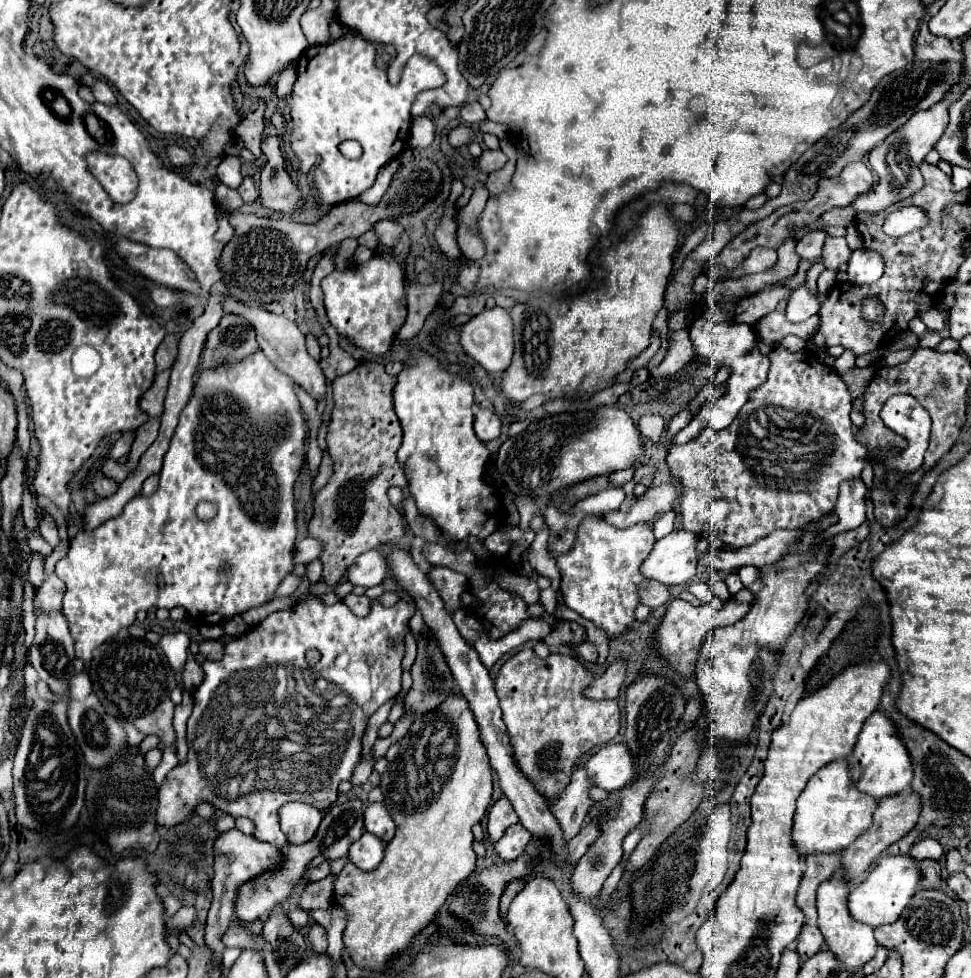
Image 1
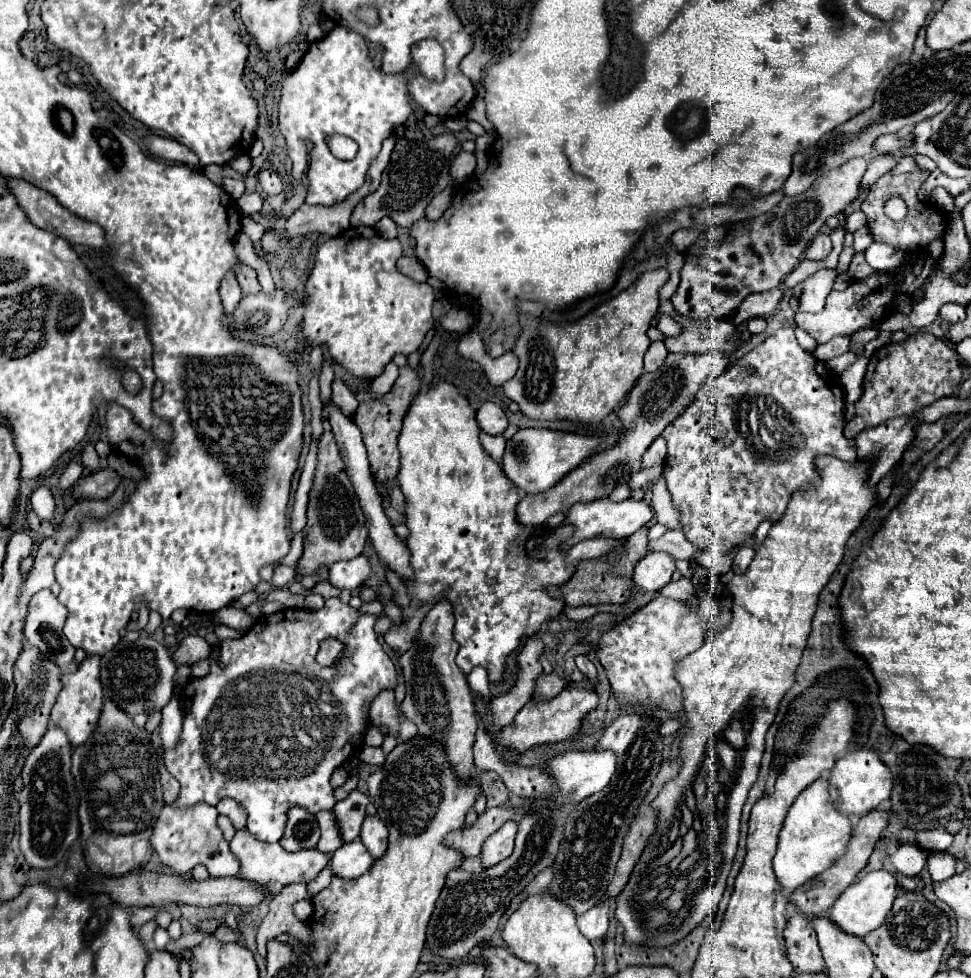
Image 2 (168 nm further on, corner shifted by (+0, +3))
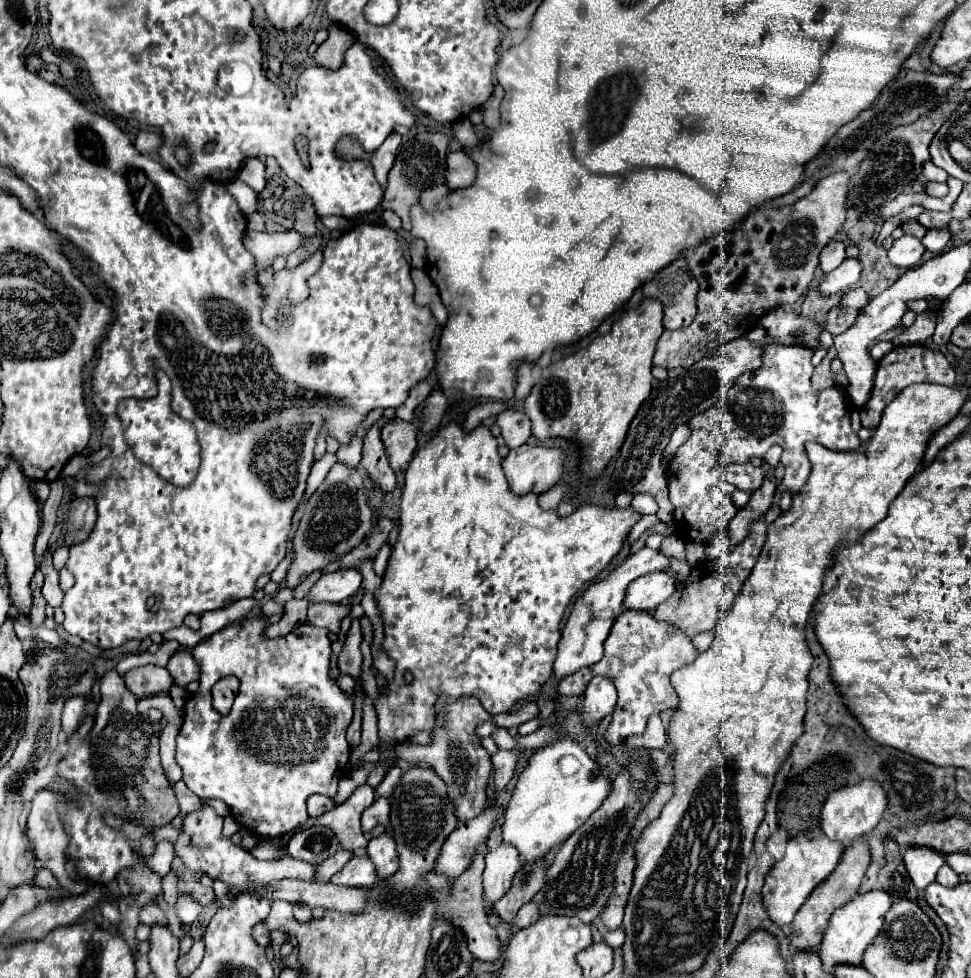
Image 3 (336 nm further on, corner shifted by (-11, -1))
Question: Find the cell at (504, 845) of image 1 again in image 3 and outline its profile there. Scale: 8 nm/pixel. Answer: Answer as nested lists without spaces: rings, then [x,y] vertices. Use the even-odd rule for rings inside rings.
[[[499,844],[491,848],[487,854],[487,866],[483,872],[483,900],[487,904],[487,912],[493,912],[497,900],[501,900],[511,888],[515,872],[521,868],[519,856],[515,848],[509,844]]]

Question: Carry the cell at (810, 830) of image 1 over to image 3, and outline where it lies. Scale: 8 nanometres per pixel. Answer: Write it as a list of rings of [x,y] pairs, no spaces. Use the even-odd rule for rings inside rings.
[[[819,828],[805,836],[797,836],[789,840],[785,856],[775,862],[775,866],[769,870],[761,896],[763,896],[763,906],[769,914],[769,918],[779,926],[787,926],[793,922],[795,912],[801,908],[801,904],[807,900],[807,896],[835,870],[843,854],[843,846],[839,842],[827,840]]]

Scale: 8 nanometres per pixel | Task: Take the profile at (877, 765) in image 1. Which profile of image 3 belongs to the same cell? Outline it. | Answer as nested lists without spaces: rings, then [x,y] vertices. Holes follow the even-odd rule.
[[[861,780],[853,786],[845,786],[831,792],[821,810],[821,830],[829,840],[851,844],[853,840],[869,834],[879,824],[885,808],[887,808],[887,794],[883,792],[883,788],[879,788],[875,780]]]

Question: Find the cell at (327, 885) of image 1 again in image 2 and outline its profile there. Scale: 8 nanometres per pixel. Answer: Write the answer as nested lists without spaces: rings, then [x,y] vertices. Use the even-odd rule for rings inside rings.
[[[292,884],[284,886],[284,890],[270,902],[270,912],[264,918],[264,922],[258,928],[258,954],[266,956],[266,940],[276,938],[282,932],[288,932],[296,936],[302,944],[312,946],[312,932],[308,926],[304,926],[302,920],[294,916],[294,904],[300,900],[312,900],[312,896],[306,890],[306,884]]]

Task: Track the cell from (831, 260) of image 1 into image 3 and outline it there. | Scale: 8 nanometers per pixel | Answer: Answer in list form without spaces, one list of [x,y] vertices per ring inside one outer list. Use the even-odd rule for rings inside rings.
[[[831,240],[831,244],[827,244],[827,248],[823,248],[819,256],[819,268],[823,270],[823,274],[829,274],[843,260],[845,260],[845,244],[841,240]]]

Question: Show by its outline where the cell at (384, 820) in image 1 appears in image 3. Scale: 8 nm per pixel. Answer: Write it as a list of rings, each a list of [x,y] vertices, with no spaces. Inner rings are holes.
[[[381,834],[381,836],[373,838],[373,840],[369,840],[367,854],[369,854],[371,862],[375,864],[375,874],[381,880],[393,876],[399,870],[395,840],[389,834]]]

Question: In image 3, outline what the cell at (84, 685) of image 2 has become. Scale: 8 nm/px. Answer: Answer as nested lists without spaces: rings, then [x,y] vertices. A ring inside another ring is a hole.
[[[71,696],[65,700],[61,724],[63,724],[63,730],[67,736],[71,736],[77,730],[79,722],[83,718],[83,710],[85,710],[85,698],[83,696]]]

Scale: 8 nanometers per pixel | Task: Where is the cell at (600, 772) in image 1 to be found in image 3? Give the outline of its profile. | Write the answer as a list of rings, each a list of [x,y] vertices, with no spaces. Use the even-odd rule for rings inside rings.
[[[561,736],[557,742],[547,744],[539,750],[535,750],[529,758],[527,768],[519,774],[517,786],[513,790],[513,796],[507,804],[507,810],[503,814],[503,842],[509,846],[515,846],[519,852],[521,864],[525,862],[537,862],[539,858],[547,856],[555,846],[565,842],[575,828],[579,828],[609,796],[611,784],[601,772],[597,770],[597,764],[587,756],[587,752],[573,742],[567,736]]]

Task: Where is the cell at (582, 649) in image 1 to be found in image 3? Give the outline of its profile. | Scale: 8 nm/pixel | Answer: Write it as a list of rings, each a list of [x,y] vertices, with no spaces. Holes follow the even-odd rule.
[[[595,676],[585,690],[585,700],[579,714],[579,722],[583,724],[583,728],[591,730],[599,720],[611,714],[615,702],[617,702],[617,692],[611,680],[603,676]]]

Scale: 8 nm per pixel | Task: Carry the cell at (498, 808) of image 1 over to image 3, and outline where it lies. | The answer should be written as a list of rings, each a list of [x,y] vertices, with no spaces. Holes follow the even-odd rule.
[[[497,808],[485,810],[481,816],[461,822],[445,840],[441,846],[439,858],[435,862],[435,872],[443,874],[447,878],[457,878],[467,870],[467,864],[471,860],[471,854],[475,848],[487,840],[487,836],[495,830],[499,824],[499,812]]]

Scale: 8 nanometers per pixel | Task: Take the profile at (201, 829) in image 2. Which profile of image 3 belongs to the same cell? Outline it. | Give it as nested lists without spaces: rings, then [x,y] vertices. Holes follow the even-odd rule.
[[[201,806],[199,810],[187,814],[183,828],[181,828],[181,836],[179,842],[175,844],[175,854],[185,862],[185,866],[193,872],[205,872],[211,878],[221,878],[227,886],[243,886],[243,884],[271,884],[275,880],[283,880],[283,878],[301,878],[301,880],[315,880],[315,866],[303,862],[303,860],[295,860],[291,856],[283,856],[281,860],[257,860],[249,854],[249,850],[235,846],[231,840],[223,840],[221,838],[221,830],[223,830],[223,818],[215,814],[213,808],[209,806]]]

